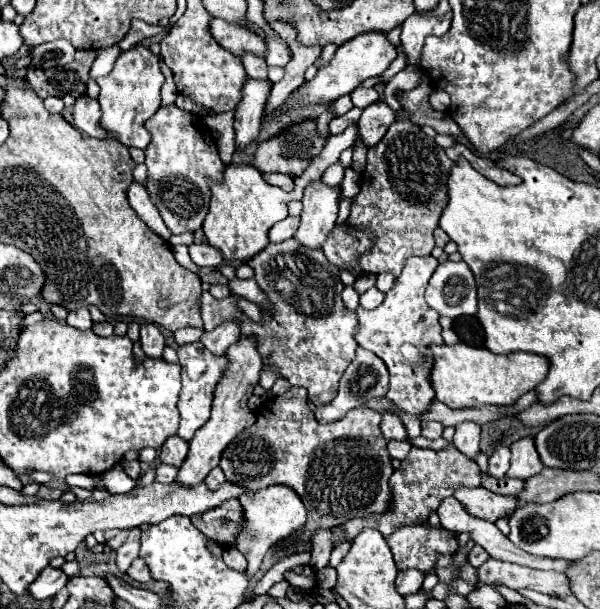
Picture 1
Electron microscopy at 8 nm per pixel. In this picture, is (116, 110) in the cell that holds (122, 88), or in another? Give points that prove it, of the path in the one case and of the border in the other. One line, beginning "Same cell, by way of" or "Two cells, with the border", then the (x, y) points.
Same cell, by way of (118, 99)

